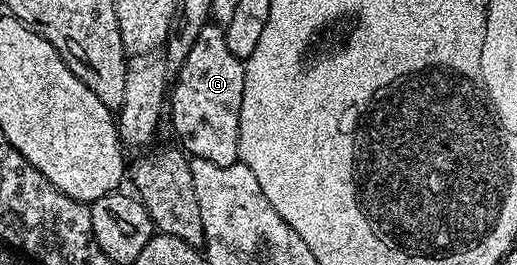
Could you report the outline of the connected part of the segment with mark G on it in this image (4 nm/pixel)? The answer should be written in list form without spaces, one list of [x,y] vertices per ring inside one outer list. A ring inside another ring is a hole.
[[[212,22],[199,30],[199,38],[195,46],[191,46],[191,54],[183,62],[176,73],[177,81],[172,81],[171,93],[167,98],[167,116],[173,119],[173,132],[177,135],[176,143],[190,157],[215,162],[215,166],[231,166],[238,163],[239,154],[239,110],[243,106],[243,74],[245,66],[242,60],[231,50],[225,41],[225,29]]]

